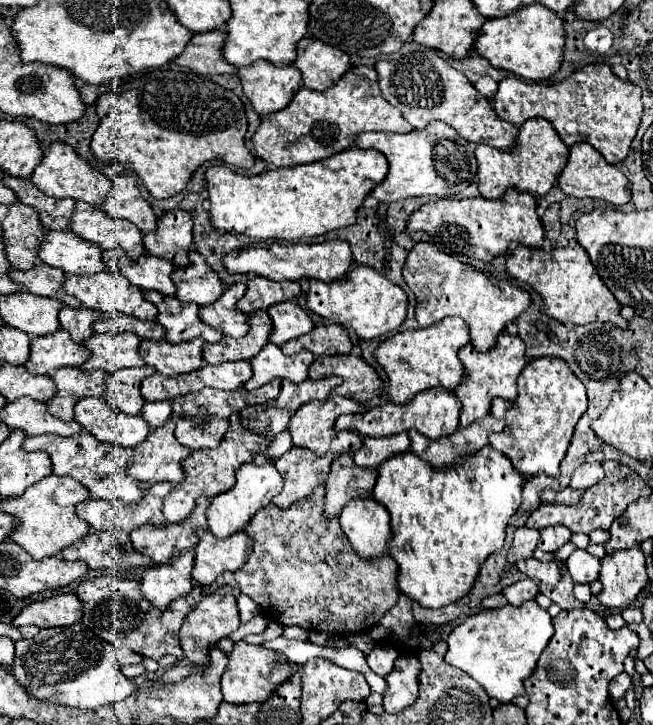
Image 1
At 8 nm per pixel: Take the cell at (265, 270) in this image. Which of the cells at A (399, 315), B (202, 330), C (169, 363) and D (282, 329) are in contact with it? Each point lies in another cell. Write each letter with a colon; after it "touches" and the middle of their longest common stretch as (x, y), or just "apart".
A: touches (334, 280)
B: apart
C: apart
D: apart

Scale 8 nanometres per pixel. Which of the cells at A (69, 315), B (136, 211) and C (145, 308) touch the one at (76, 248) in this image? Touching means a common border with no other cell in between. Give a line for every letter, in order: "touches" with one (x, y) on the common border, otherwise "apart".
A: apart
B: apart
C: touches (85, 274)

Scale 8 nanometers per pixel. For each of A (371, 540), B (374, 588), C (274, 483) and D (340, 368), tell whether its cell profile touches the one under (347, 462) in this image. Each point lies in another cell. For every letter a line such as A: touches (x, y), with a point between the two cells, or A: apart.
A: touches (351, 499)
B: touches (324, 506)
C: apart
D: apart

